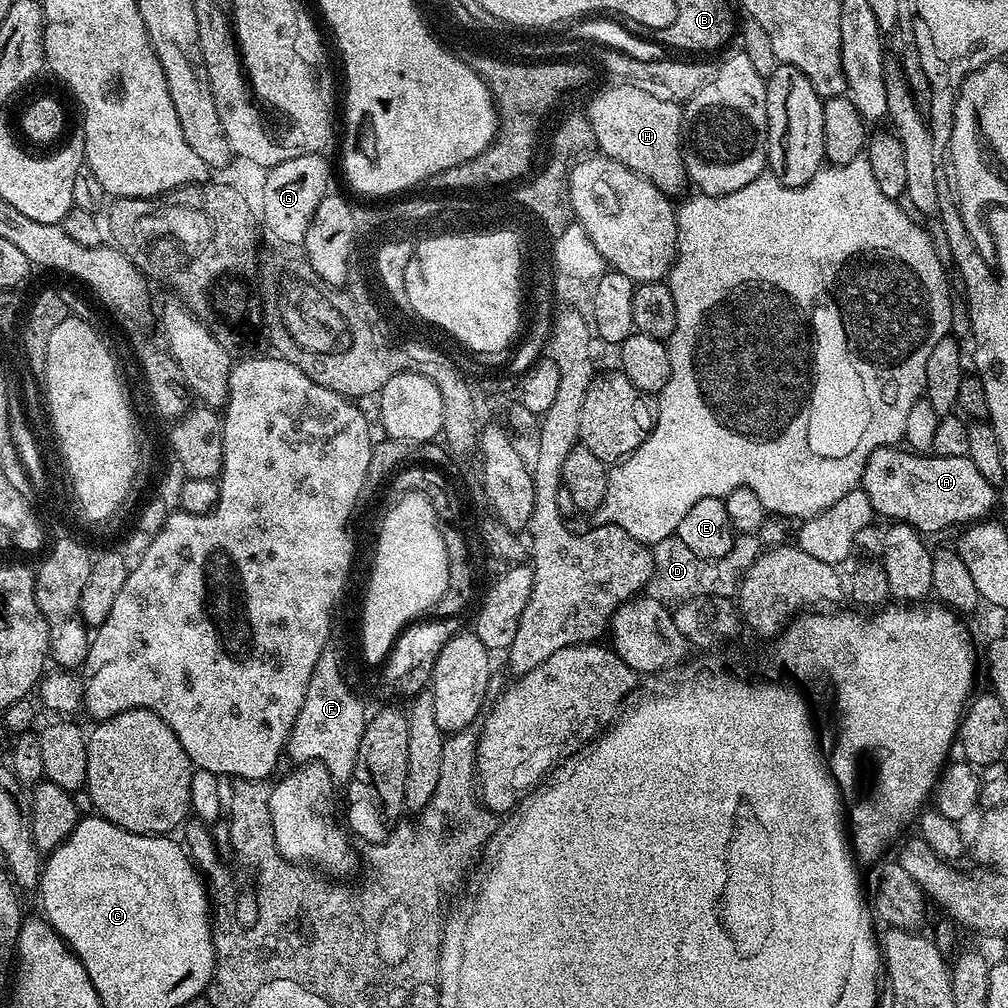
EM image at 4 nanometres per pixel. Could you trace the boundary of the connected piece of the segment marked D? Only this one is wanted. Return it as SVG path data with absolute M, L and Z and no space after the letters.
M777 516L765 520L761 534L740 534L732 542L732 549L718 560L700 558L693 554L677 536L667 536L661 542L654 544L652 549L652 578L648 580L645 595L669 606L675 606L682 601L693 600L696 597L714 596L716 599L729 599L739 591L739 583L752 565L763 546L760 538L766 544L783 545L788 534L796 534L803 524L801 516Z

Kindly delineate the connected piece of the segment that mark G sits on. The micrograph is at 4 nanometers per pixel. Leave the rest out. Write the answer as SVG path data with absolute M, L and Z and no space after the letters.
M320 154L299 156L267 169L265 176L268 177L265 178L264 189L260 192L260 204L264 207L262 228L280 244L303 245L306 230L310 226L310 217L314 210L318 210L318 202L329 195L328 164L322 157Z

